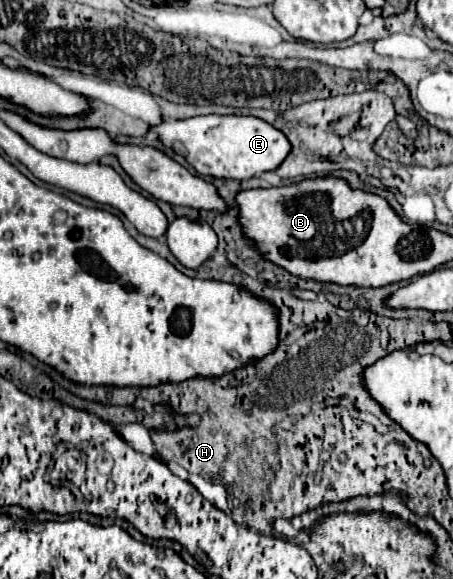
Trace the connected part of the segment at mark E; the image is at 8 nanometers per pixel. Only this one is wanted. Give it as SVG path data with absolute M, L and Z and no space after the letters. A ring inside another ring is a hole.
M193 116L185 120L163 118L161 124L151 126L151 132L163 142L165 148L171 148L183 156L199 174L215 178L237 178L247 180L255 174L275 170L291 146L283 132L253 116Z

